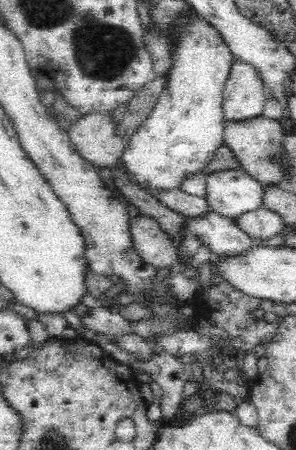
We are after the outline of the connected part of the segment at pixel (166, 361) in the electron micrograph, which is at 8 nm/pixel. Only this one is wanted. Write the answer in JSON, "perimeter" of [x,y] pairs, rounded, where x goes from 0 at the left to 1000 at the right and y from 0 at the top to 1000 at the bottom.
{"perimeter":[[[547,782],[514,791],[500,802],[476,804],[466,816],[551,867],[551,880],[537,893],[547,936],[584,933],[591,920],[611,911],[605,896],[618,860],[645,836],[642,804],[628,796],[601,796]]]}

